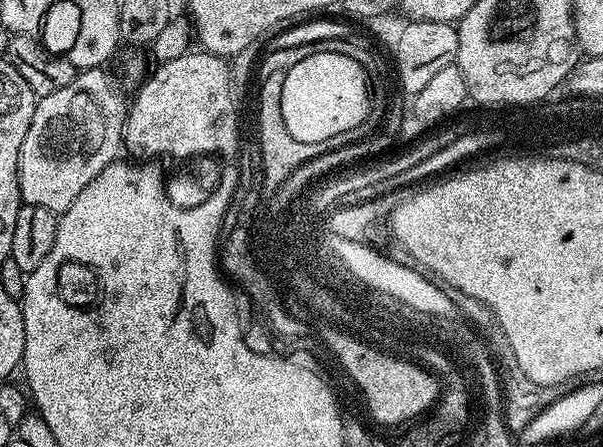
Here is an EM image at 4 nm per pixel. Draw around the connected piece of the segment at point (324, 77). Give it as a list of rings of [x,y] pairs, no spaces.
[[[334,53],[311,55],[286,71],[280,107],[284,111],[288,135],[319,145],[322,140],[367,121],[372,113],[372,89],[365,71],[362,63]]]

